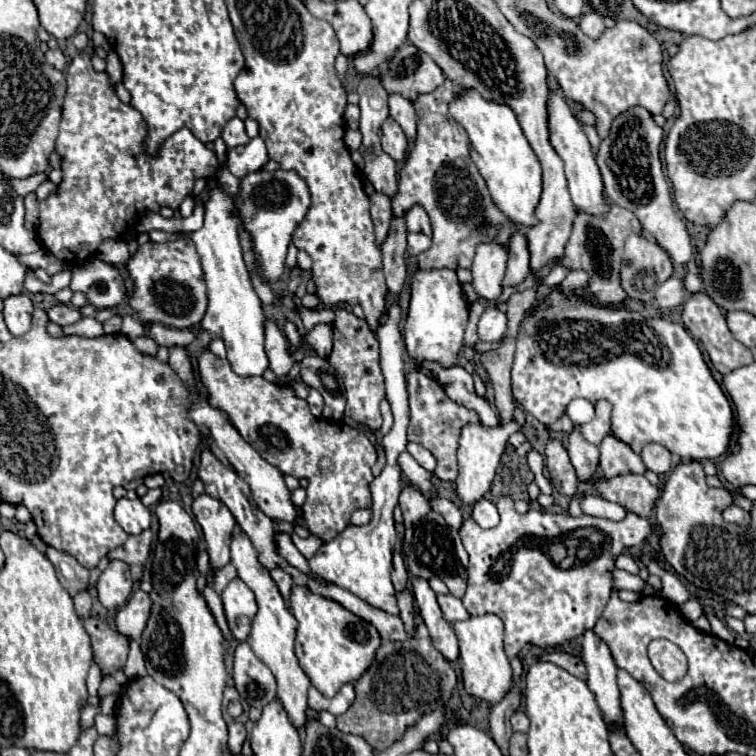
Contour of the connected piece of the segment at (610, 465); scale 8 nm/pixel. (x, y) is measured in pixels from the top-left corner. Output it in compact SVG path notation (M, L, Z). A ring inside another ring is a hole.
M608 435L600 445L600 475L604 479L612 479L628 473L644 473L646 467L638 453L630 451L626 443L618 443L612 435Z

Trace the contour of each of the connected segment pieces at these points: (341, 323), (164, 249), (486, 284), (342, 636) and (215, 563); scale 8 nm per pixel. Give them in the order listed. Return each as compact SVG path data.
M336 309L336 319L332 327L334 327L334 349L328 357L328 363L344 379L346 393L348 393L346 417L352 417L358 423L366 423L368 427L380 429L382 425L380 401L386 397L386 389L384 389L384 375L380 371L378 339L370 331L366 321L358 319L354 313L348 313L344 309Z
M178 239L170 243L148 241L136 249L128 259L126 269L134 281L130 295L130 307L144 325L162 323L164 327L188 329L202 321L206 313L206 283L200 257L190 239Z
M480 243L472 265L472 285L480 297L496 301L502 293L502 277L506 273L506 247L500 243Z
M302 585L292 587L290 609L298 619L296 657L312 685L322 695L334 697L344 683L354 683L354 679L370 667L370 659L374 659L374 651L380 647L380 635L362 617Z
M208 493L198 495L194 499L192 511L204 531L204 539L210 553L210 565L214 569L220 569L230 561L230 535L236 525L236 519L220 499Z

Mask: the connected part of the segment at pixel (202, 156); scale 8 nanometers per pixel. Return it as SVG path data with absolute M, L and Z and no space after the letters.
M78 53L72 59L70 67L66 69L66 81L68 91L64 97L60 135L56 139L56 151L62 157L64 181L58 185L56 193L52 193L46 201L40 203L38 237L44 249L48 249L48 253L74 267L78 263L86 263L86 259L92 259L104 239L118 239L128 229L132 229L136 223L136 215L142 215L144 211L160 211L160 207L166 205L178 209L184 197L190 195L196 177L200 179L216 175L218 159L216 153L206 149L204 143L200 143L192 135L190 129L180 129L170 135L160 147L158 157L146 155L142 151L142 141L146 137L146 121L134 107L124 105L116 97L114 89L108 83L108 75L94 71L88 53Z

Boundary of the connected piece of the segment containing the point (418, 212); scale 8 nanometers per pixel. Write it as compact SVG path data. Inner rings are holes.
M414 205L408 215L406 215L406 227L410 233L424 233L428 237L432 237L432 227L428 221L426 211L420 205Z

